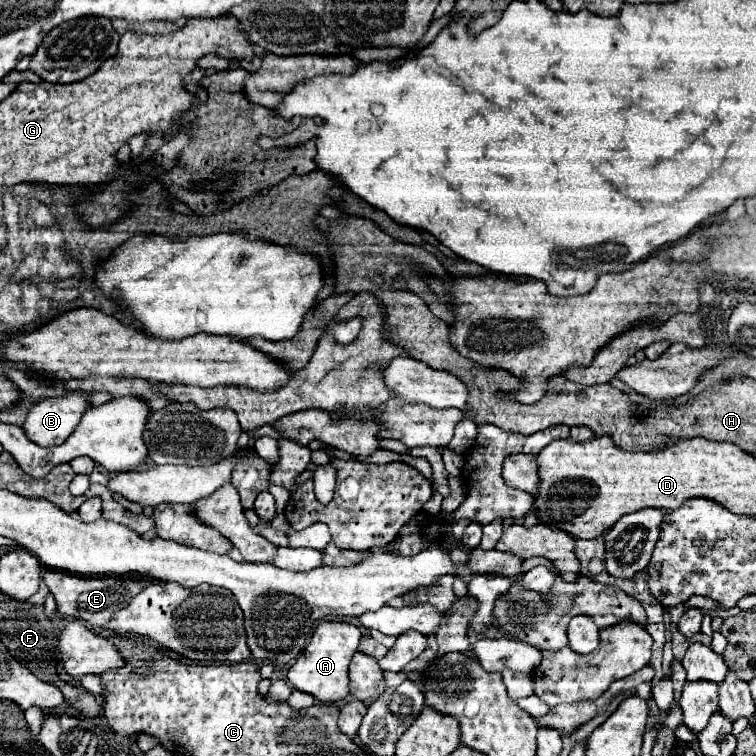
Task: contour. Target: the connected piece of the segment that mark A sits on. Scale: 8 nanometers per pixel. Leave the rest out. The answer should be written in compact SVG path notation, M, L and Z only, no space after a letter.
M320 620L308 646L288 670L290 684L300 692L312 694L320 702L344 700L348 696L348 664L352 660L352 654L358 650L358 642L360 642L358 626L344 620Z

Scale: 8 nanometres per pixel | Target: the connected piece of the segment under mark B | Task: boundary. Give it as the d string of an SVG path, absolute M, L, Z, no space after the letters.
M66 392L62 396L38 400L24 422L28 438L40 446L62 444L92 406L90 394L92 392Z

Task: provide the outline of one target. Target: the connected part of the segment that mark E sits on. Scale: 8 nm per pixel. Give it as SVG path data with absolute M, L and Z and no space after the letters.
M46 570L44 582L48 590L54 594L56 606L64 616L88 620L94 626L108 624L112 620L110 616L114 616L118 608L124 608L124 604L130 598L134 598L144 590L144 580L136 580L136 578L118 578L118 576L86 578L86 576L70 576L68 572L58 572L58 570Z

